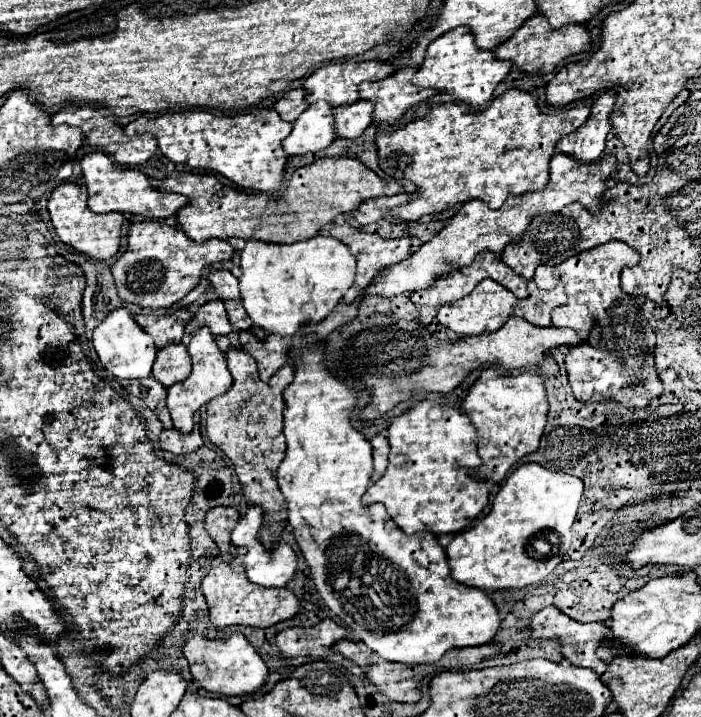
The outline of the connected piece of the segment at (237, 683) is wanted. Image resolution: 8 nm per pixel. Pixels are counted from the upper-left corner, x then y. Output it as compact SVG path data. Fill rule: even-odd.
M233 633L229 639L221 639L221 641L213 641L203 635L195 635L185 641L183 655L189 661L191 675L195 677L195 681L203 689L217 693L217 695L253 693L267 681L267 675L269 675L267 665L263 663L259 653L241 633Z

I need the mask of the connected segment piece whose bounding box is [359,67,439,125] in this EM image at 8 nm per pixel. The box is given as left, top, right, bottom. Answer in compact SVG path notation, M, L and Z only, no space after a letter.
M401 67L395 75L380 81L365 81L359 86L361 99L375 103L375 121L393 125L412 105L426 101L439 92L431 88L418 88L411 79L417 67Z

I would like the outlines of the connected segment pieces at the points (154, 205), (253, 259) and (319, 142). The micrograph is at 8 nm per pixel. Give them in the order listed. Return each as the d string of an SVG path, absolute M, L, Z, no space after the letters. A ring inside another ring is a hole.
M103 151L87 153L81 159L81 175L85 179L89 191L89 209L95 213L129 213L129 215L143 215L149 219L167 219L177 215L177 211L187 203L187 197L177 193L163 193L151 187L149 177L143 175L139 169L121 169L109 155Z
M323 235L291 245L247 241L239 265L243 271L239 277L239 289L247 315L263 329L287 329L287 333L297 333L301 325L323 321L355 281L355 257L349 253L347 245Z
M317 101L309 105L309 109L293 123L291 135L283 141L283 149L289 157L317 153L327 149L335 139L333 105L327 101Z

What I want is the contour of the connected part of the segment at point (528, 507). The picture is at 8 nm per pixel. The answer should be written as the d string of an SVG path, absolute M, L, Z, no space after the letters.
M537 463L517 467L499 489L491 513L467 531L453 535L445 549L449 551L451 575L459 583L483 591L545 581L545 575L563 561L571 545L571 525L581 497L583 481L573 475L553 473Z

